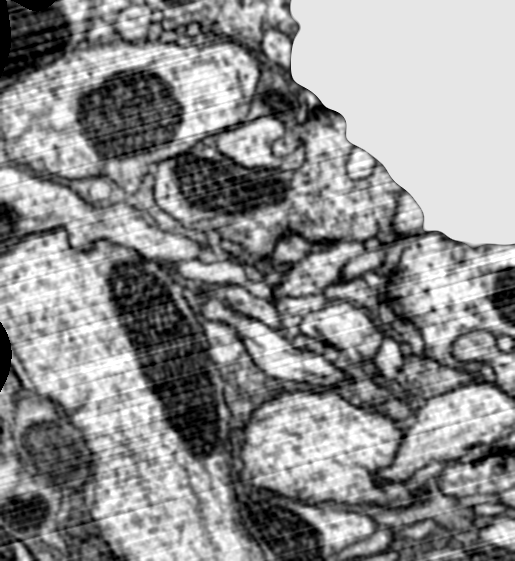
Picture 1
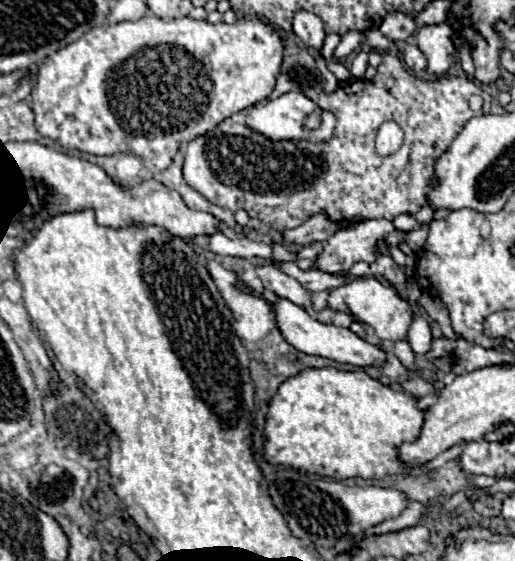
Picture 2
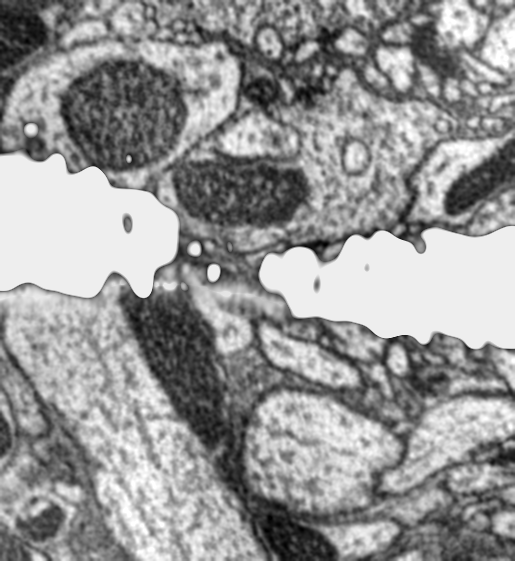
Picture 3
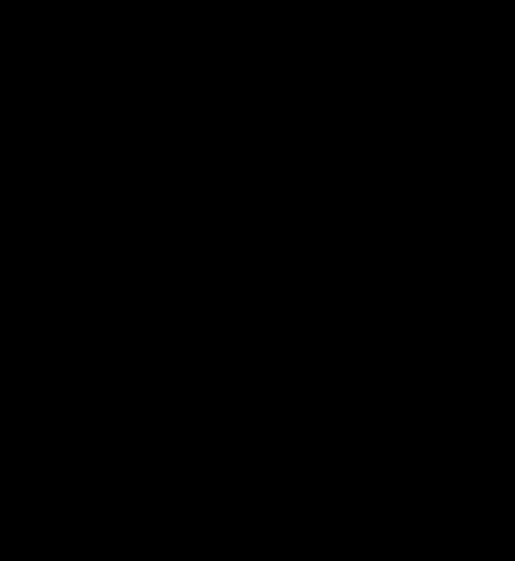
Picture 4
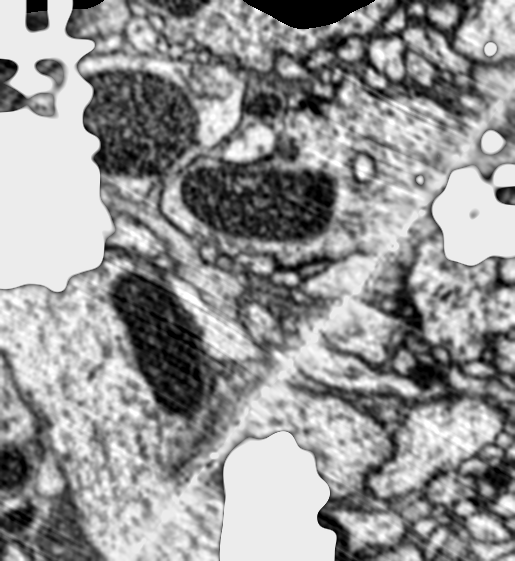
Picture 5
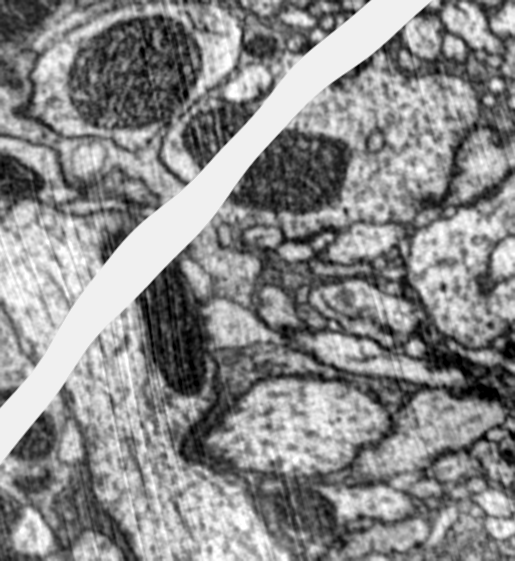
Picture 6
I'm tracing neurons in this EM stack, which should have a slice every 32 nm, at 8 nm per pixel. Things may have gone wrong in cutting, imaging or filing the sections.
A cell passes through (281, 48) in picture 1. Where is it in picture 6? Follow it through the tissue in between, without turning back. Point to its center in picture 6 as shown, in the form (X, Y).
(290, 15)

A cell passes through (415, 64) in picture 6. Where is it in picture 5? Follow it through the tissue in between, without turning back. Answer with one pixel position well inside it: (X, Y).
(376, 83)

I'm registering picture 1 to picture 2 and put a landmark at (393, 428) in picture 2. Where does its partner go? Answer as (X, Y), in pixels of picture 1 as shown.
(366, 451)

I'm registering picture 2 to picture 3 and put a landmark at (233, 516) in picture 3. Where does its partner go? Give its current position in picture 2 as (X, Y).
(249, 487)

